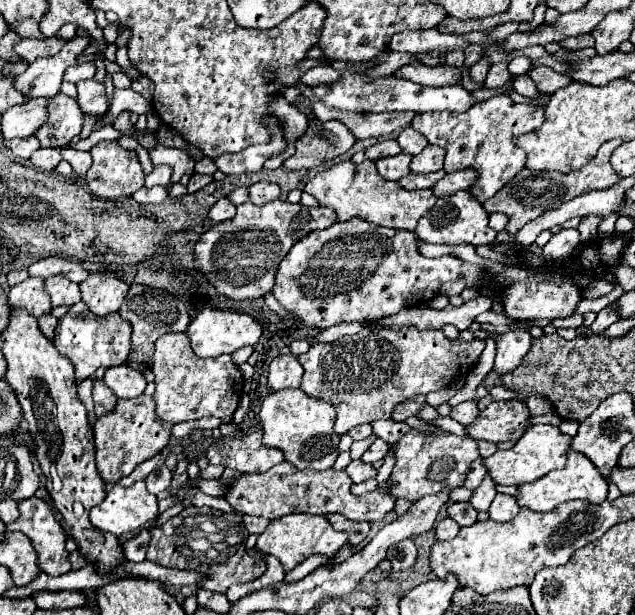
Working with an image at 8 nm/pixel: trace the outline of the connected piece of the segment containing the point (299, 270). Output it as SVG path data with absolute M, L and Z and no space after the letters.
M352 218L300 238L280 262L272 294L306 326L324 330L340 322L398 314L402 308L434 298L442 282L466 276L466 282L472 284L478 274L482 274L482 268L456 256L424 258L418 252L414 232L376 228L376 224Z

